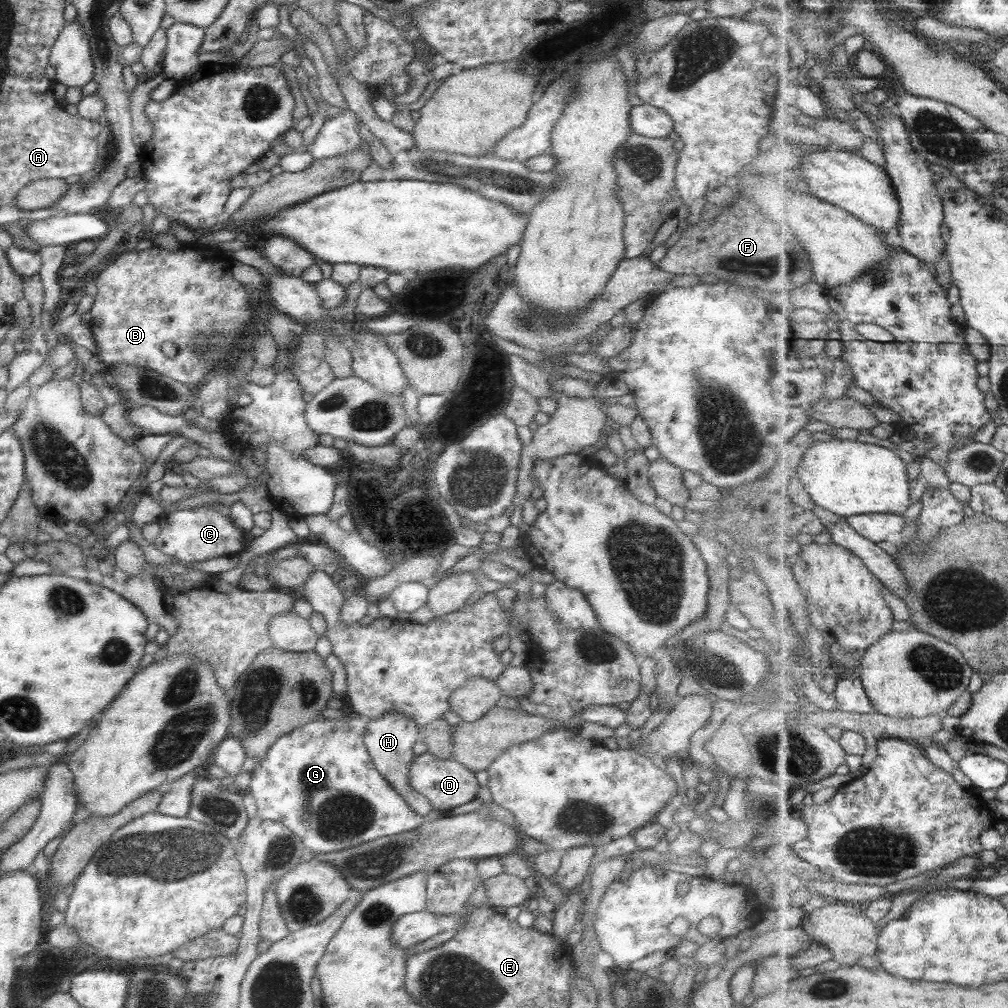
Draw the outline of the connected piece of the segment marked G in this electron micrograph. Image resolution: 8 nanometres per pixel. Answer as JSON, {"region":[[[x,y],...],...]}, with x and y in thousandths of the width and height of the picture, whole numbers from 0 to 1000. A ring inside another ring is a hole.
{"region":[[[338,703],[338,705],[344,709],[342,713],[338,713],[337,715],[328,715],[324,713],[311,715],[298,720],[297,722],[292,722],[289,726],[274,732],[273,736],[266,741],[261,754],[248,765],[248,776],[245,784],[243,784],[251,791],[255,811],[277,815],[278,818],[286,821],[300,835],[303,843],[312,845],[313,847],[332,845],[348,841],[349,839],[365,836],[374,831],[404,825],[414,821],[422,813],[419,810],[412,808],[410,804],[404,800],[404,797],[398,792],[398,790],[392,786],[392,783],[376,768],[376,765],[372,764],[360,738],[362,719],[364,718],[365,712],[352,709],[345,703]]]}

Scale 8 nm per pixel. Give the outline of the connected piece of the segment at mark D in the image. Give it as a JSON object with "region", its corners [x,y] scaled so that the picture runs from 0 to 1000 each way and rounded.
{"region":[[[424,746],[412,749],[408,754],[405,760],[405,777],[408,784],[419,788],[427,796],[428,802],[438,807],[462,796],[467,796],[472,792],[475,782],[469,766],[463,764],[463,761],[457,760],[447,753],[432,752]]]}

